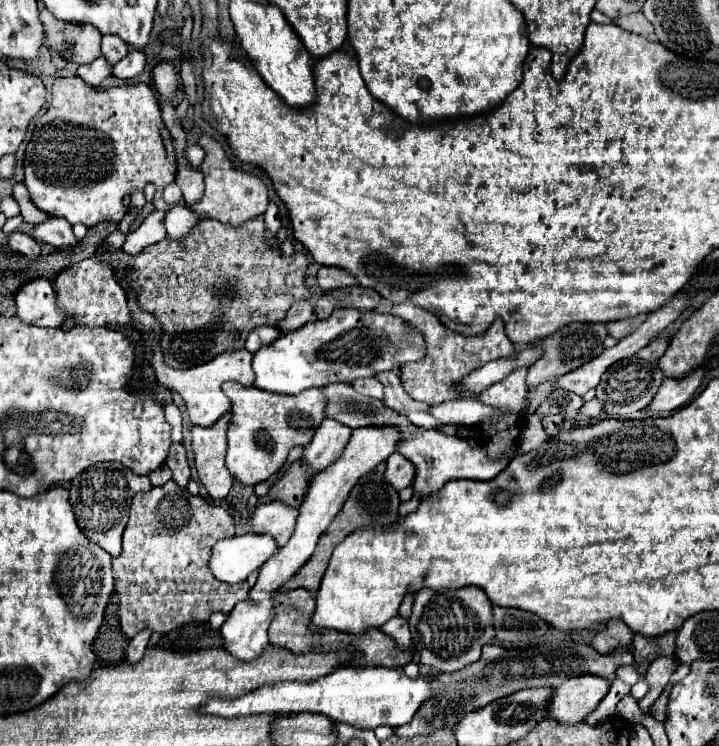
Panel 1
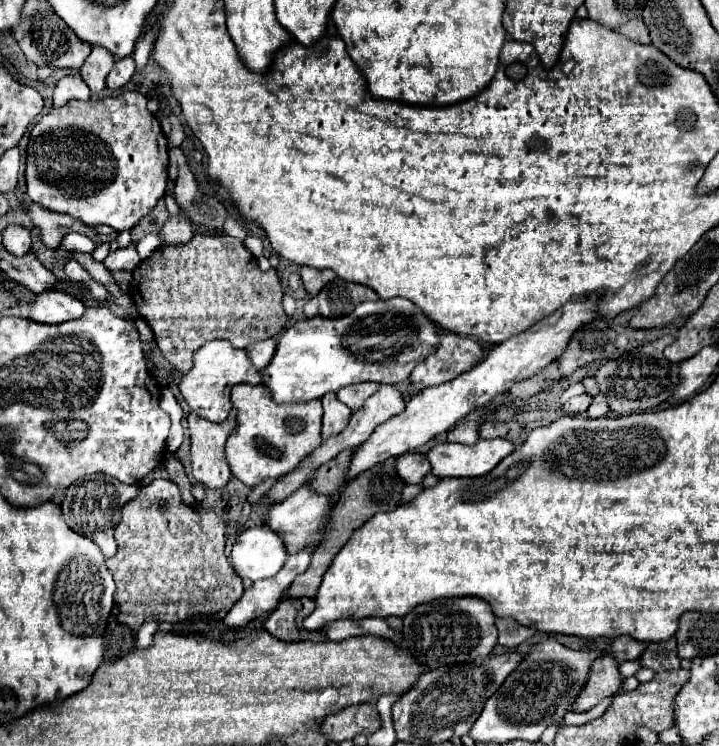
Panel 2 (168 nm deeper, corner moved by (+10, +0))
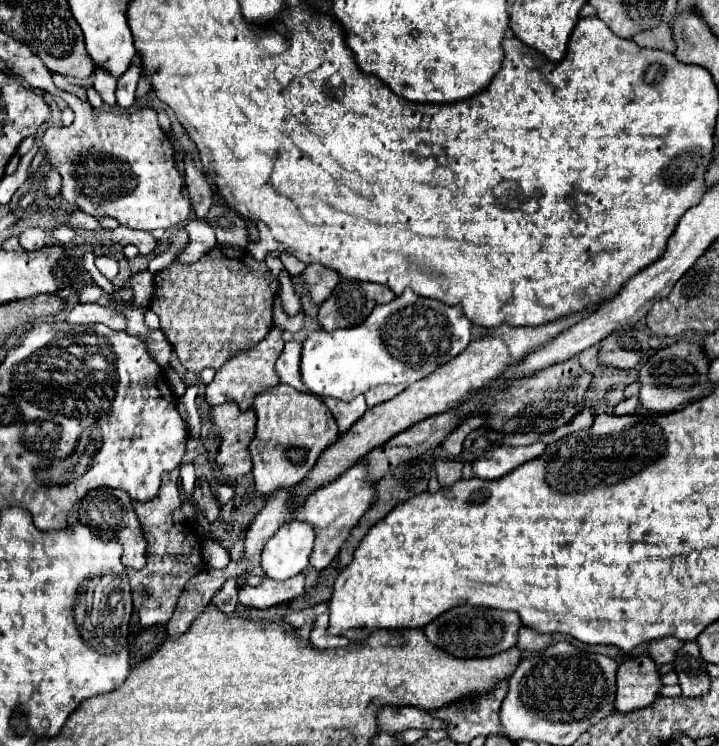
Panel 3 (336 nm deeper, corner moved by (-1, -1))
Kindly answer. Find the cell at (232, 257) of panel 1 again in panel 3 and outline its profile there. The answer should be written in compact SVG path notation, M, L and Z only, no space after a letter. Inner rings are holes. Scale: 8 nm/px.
M215 247L207 255L203 255L193 265L181 265L173 263L171 267L163 269L155 275L155 293L149 303L149 309L157 313L161 321L161 331L173 345L181 365L189 371L203 371L207 367L219 369L227 359L249 351L249 347L255 347L273 327L273 299L279 293L279 281L271 275L265 263L255 261L245 249L233 249L233 247Z

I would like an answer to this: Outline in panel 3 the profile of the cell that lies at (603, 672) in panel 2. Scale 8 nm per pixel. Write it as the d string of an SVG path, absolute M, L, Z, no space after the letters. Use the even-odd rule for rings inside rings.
M647 655L633 657L619 665L615 709L629 713L649 707L659 697L661 687L663 683L657 663Z

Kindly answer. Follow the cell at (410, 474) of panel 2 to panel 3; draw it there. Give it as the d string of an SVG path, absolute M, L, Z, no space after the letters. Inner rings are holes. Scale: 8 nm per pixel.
M435 461L433 463L435 471L437 471L437 479L443 487L451 487L453 483L457 483L461 479L461 461Z

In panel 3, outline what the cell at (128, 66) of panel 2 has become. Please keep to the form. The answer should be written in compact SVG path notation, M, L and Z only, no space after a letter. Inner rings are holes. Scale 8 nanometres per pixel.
M131 65L119 79L117 79L117 105L123 109L133 107L135 103L135 89L141 77L141 67Z

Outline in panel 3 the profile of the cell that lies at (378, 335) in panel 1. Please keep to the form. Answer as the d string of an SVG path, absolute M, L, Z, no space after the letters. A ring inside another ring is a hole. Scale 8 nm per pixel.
M407 289L403 295L395 297L387 305L375 307L375 311L365 319L365 323L351 329L337 331L315 331L303 343L301 357L301 375L303 383L317 397L335 397L341 401L351 401L357 395L363 395L367 389L381 383L403 383L411 385L429 373L433 373L443 363L457 357L471 341L471 321L463 315L459 305L445 305L437 299L425 299Z

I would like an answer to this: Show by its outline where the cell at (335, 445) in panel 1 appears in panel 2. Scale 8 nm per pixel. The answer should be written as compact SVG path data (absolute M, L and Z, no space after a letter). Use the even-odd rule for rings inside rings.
M326 394L322 398L322 406L324 406L324 418L322 418L322 440L334 436L334 434L340 434L346 424L348 424L348 418L352 414L352 410L348 406L344 406L336 394Z

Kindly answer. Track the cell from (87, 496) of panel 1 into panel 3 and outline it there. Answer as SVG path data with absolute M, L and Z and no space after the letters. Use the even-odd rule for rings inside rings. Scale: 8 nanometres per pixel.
M95 489L95 491L91 491L91 495L87 495L83 499L83 503L79 505L79 513L81 513L81 523L85 527L95 531L97 535L113 535L121 541L121 545L125 549L121 561L127 569L139 571L147 563L143 531L139 527L139 519L133 511L133 505L131 505L131 499L127 497L127 493L123 493L119 489Z

